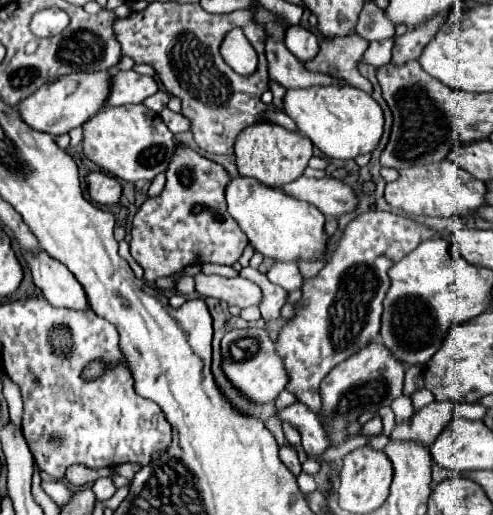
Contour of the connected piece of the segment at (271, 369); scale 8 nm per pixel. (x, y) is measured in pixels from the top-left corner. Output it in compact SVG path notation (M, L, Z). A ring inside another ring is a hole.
M243 328L243 330L231 330L221 340L221 370L227 376L227 380L233 384L233 388L239 390L239 394L253 404L265 404L273 402L281 390L285 390L287 384L287 372L283 368L281 358L277 356L275 342L269 338L269 334L263 328Z

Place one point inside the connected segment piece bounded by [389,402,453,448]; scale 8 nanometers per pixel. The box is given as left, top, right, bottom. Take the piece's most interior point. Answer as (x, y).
(424, 428)

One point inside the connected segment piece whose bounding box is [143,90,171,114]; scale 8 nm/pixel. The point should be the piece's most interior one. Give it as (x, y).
(158, 101)

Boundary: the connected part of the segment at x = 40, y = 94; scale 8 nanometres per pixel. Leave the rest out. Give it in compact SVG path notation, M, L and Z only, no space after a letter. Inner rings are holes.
M111 70L107 72L77 72L77 74L67 74L51 84L43 84L33 96L25 98L23 104L19 104L19 112L23 120L39 130L47 132L51 136L67 134L69 130L83 126L91 116L95 116L107 102L107 96L111 94Z

